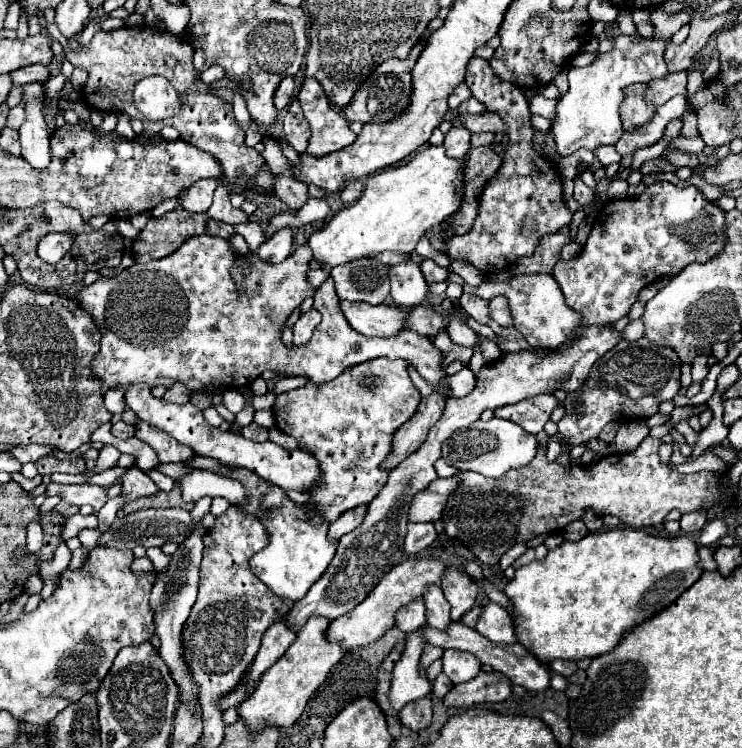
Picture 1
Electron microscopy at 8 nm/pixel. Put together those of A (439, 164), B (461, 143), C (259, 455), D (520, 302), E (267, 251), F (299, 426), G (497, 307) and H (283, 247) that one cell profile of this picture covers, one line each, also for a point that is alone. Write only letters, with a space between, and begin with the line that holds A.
A
B
C
D
E H
F
G

